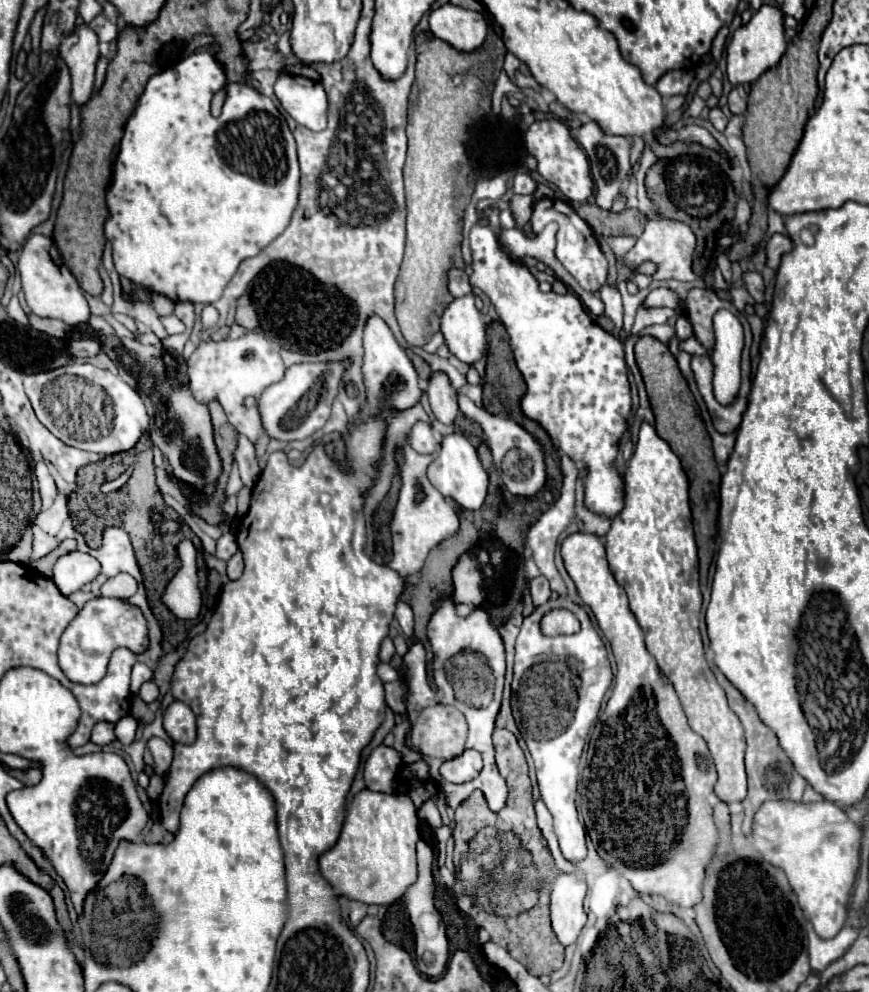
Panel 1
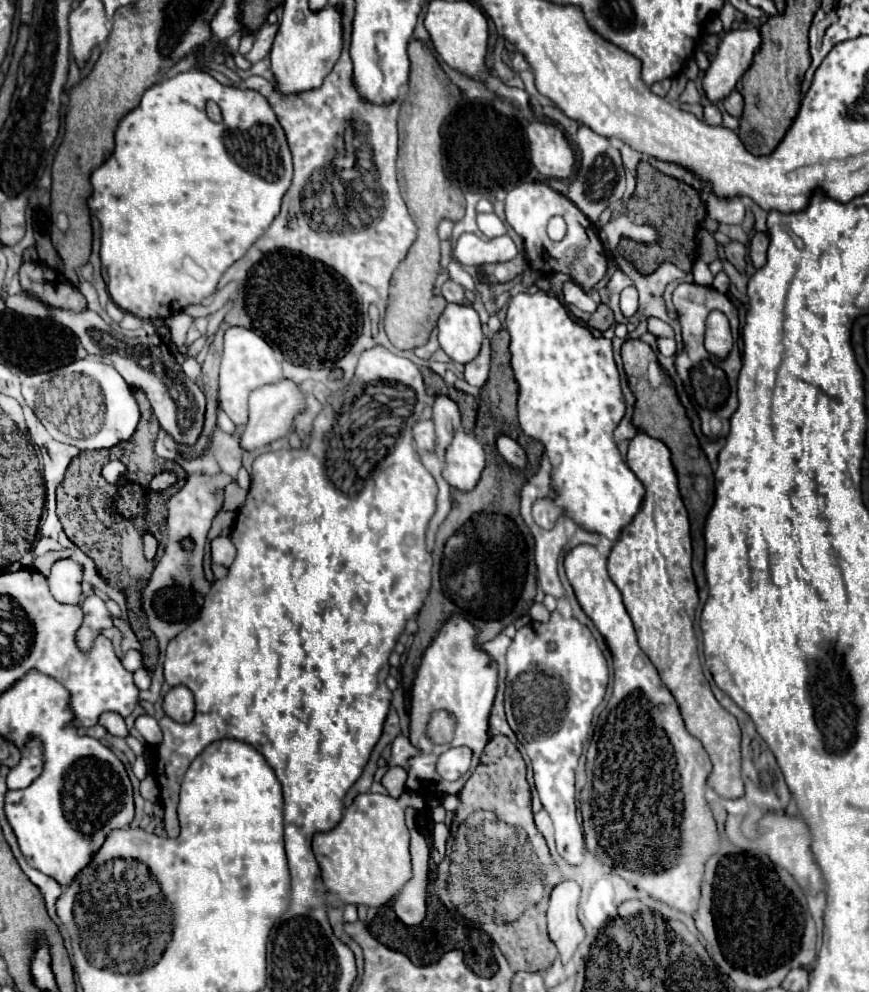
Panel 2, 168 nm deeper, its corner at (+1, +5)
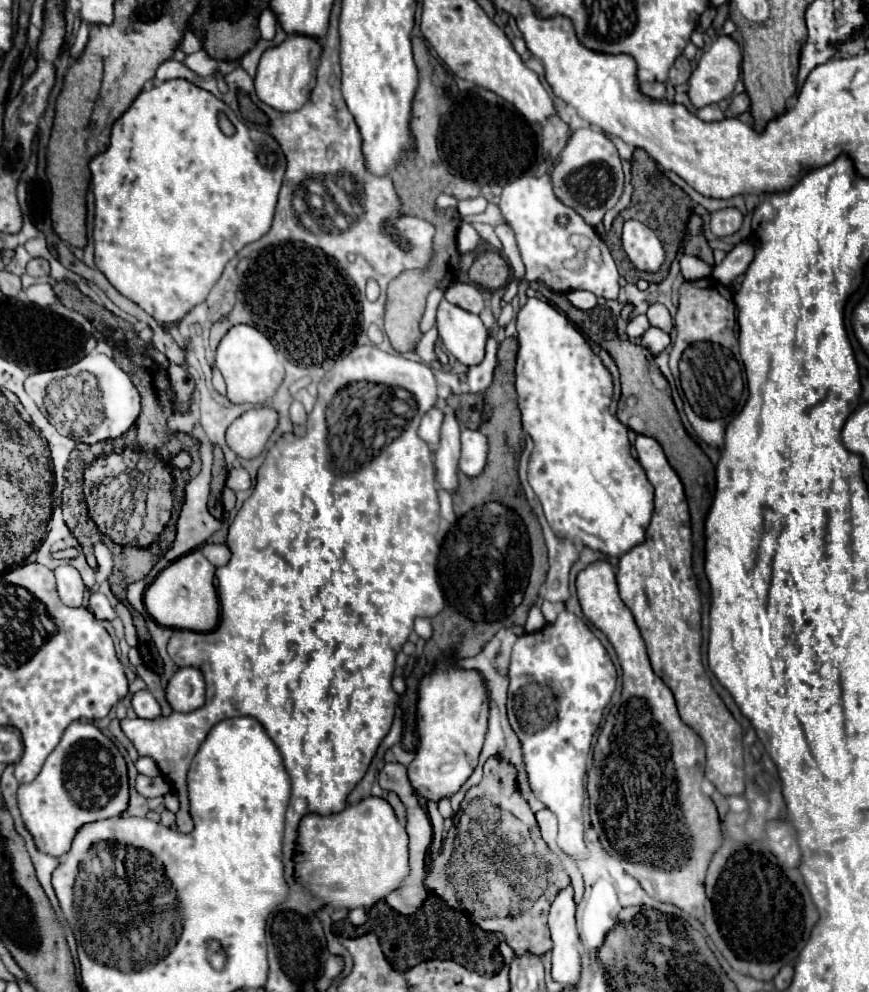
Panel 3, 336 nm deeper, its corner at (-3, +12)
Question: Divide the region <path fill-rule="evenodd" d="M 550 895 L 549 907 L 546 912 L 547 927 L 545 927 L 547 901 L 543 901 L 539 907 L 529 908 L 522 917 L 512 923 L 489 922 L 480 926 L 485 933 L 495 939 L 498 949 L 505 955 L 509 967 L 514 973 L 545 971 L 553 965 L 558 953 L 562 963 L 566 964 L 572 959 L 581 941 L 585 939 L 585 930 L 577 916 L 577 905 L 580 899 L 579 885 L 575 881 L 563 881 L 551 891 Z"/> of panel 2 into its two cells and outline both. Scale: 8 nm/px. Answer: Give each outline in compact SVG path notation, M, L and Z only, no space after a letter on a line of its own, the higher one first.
M563 881L550 895L546 912L549 940L557 947L562 963L566 964L585 939L585 930L577 916L579 885L575 881Z
M543 901L539 907L529 908L522 917L512 923L489 922L480 926L485 933L495 939L498 949L505 955L509 967L514 973L545 971L558 957L557 947L549 940L548 929L545 927L545 907L547 907L547 901Z

